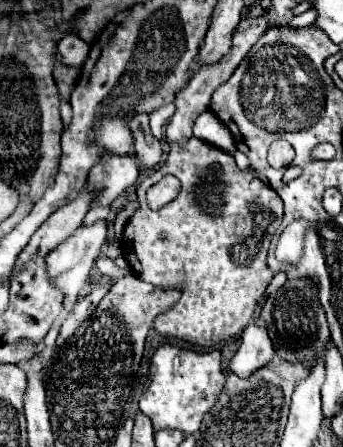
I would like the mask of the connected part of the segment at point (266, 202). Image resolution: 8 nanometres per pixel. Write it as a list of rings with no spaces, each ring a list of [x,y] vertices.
[[[190,137],[184,145],[170,145],[162,173],[180,179],[180,197],[152,211],[147,205],[146,192],[161,177],[155,171],[145,178],[138,186],[140,211],[126,223],[122,247],[126,255],[136,255],[140,261],[138,267],[132,267],[140,279],[160,289],[178,285],[184,291],[176,305],[154,319],[154,329],[168,339],[178,337],[188,343],[212,347],[240,333],[264,297],[274,277],[266,263],[268,247],[284,219],[284,203],[266,181],[248,169],[238,169],[232,155],[196,137]]]

